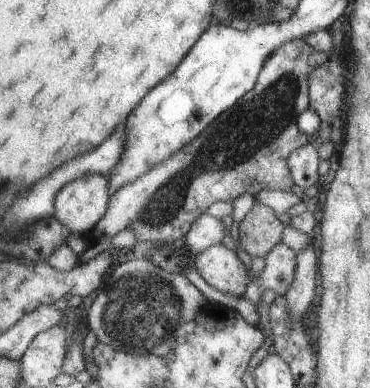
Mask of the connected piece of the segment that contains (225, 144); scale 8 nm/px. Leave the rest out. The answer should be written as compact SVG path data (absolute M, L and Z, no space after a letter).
M294 38L276 48L263 65L257 84L235 106L223 112L191 145L184 146L163 165L156 166L149 174L115 193L109 212L105 213L87 237L90 247L96 250L103 248L111 236L125 229L134 230L137 242L149 240L155 245L171 244L179 238L186 238L196 220L219 200L235 200L245 192L256 196L269 188L293 190L296 182L288 165L289 155L300 146L316 142L314 136L301 132L297 116L310 108L311 73L328 60L329 53L313 48L305 39Z

